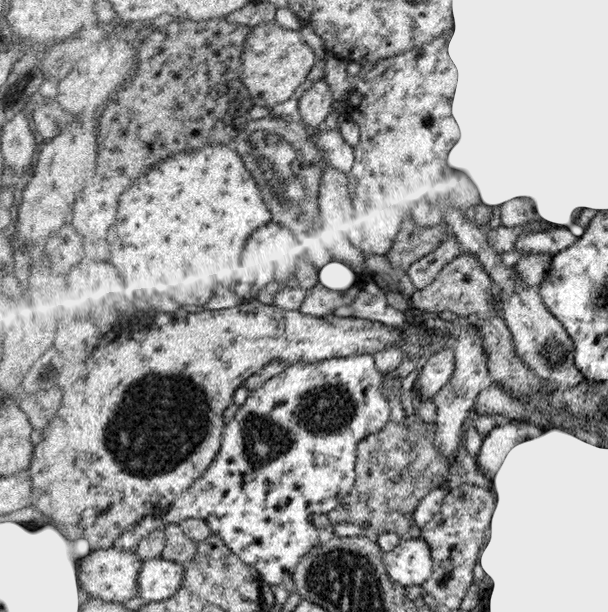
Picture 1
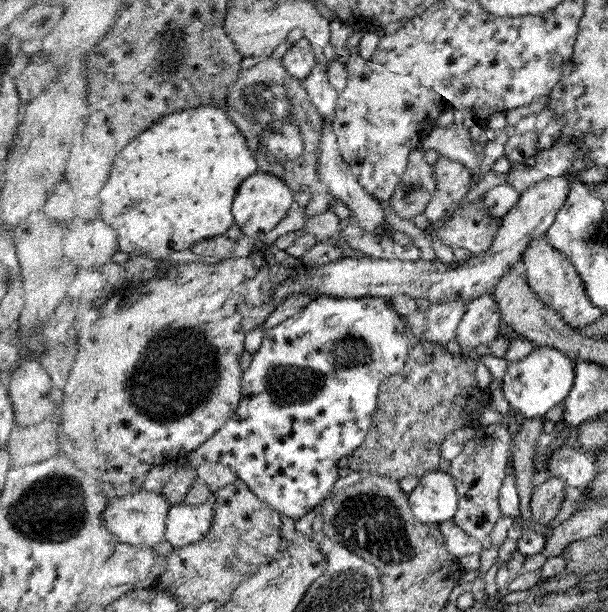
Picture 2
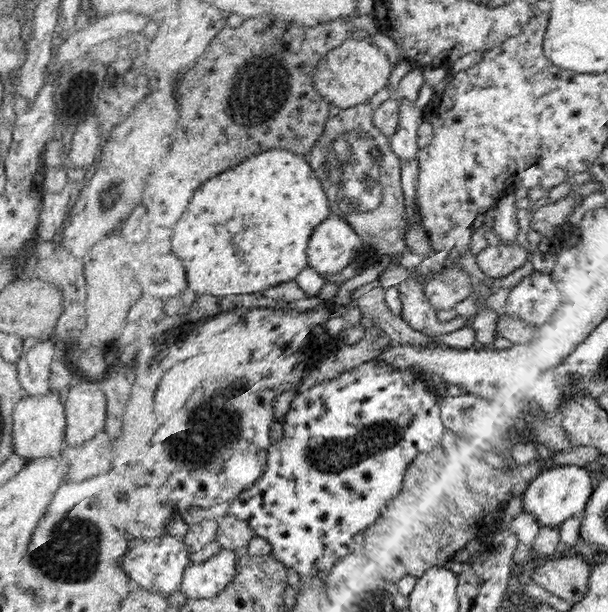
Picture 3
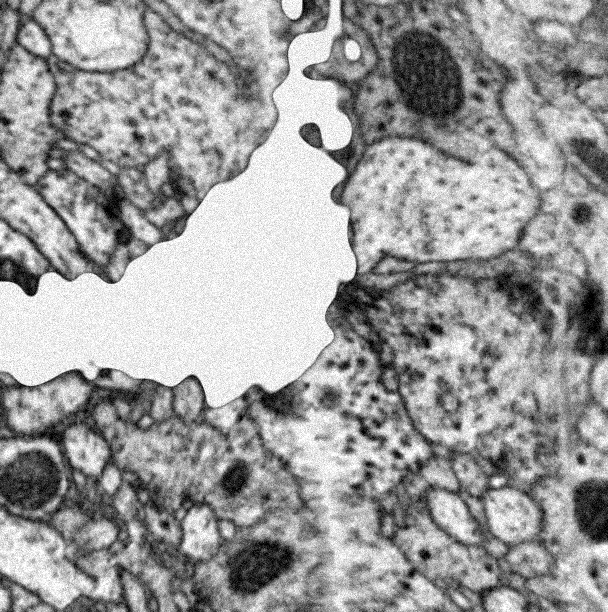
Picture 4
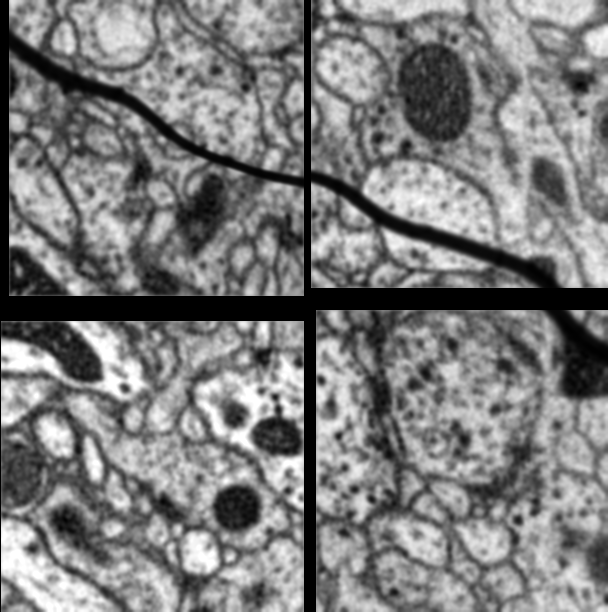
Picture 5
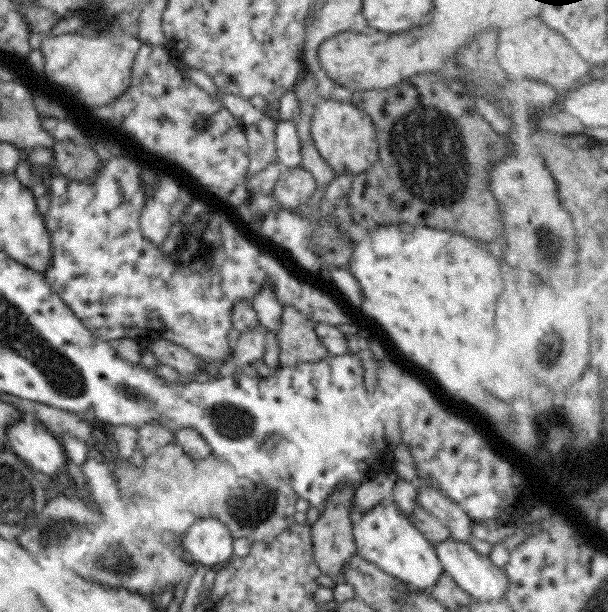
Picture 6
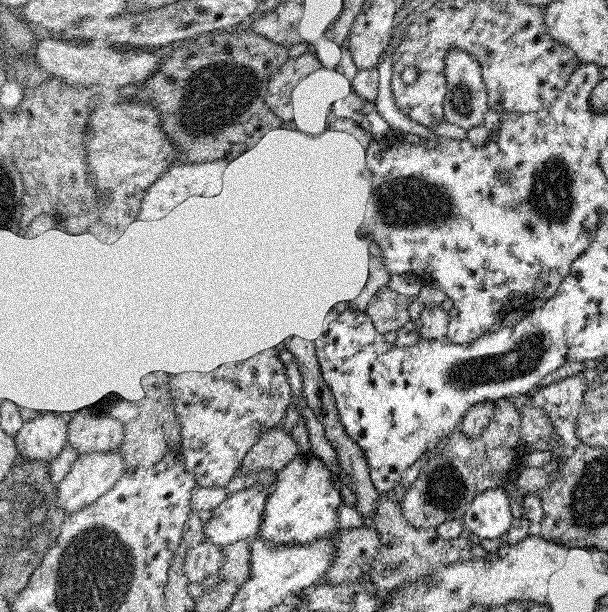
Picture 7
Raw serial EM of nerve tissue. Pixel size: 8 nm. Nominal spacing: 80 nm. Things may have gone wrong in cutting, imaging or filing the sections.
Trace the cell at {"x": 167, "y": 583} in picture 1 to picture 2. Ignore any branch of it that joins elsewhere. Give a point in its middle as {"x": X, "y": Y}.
{"x": 186, "y": 524}

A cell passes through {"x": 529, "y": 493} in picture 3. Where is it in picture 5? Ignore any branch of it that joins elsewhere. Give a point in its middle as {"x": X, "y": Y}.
{"x": 53, "y": 432}

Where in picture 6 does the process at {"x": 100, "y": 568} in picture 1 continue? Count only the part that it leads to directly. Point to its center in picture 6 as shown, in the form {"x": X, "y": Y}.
{"x": 471, "y": 571}

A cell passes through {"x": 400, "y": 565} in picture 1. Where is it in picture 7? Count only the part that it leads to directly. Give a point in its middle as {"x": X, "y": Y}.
{"x": 490, "y": 515}

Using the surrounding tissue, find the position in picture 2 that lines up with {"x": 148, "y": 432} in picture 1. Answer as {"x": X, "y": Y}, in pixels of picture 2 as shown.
{"x": 166, "y": 381}

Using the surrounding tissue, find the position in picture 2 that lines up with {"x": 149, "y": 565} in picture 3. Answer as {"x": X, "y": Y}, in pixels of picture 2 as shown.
{"x": 136, "y": 514}

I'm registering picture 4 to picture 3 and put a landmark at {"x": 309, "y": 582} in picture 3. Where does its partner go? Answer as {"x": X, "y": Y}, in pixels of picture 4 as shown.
{"x": 360, "y": 521}

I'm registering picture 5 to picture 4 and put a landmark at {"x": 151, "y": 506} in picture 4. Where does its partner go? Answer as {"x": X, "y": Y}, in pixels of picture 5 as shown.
{"x": 157, "y": 510}

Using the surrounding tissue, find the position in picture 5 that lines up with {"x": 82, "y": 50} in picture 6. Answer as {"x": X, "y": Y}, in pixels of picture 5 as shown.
{"x": 108, "y": 12}

